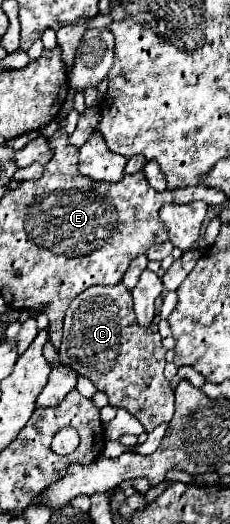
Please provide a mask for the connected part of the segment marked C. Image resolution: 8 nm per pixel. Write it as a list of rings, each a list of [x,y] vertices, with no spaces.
[[[122,283],[114,287],[90,287],[70,303],[64,317],[64,337],[58,355],[62,365],[68,365],[78,375],[94,381],[98,391],[108,395],[112,407],[126,409],[144,425],[148,433],[154,431],[160,423],[170,423],[174,415],[174,391],[170,381],[164,377],[166,349],[162,347],[162,338],[156,324],[149,327],[138,325],[132,309],[132,295]]]

